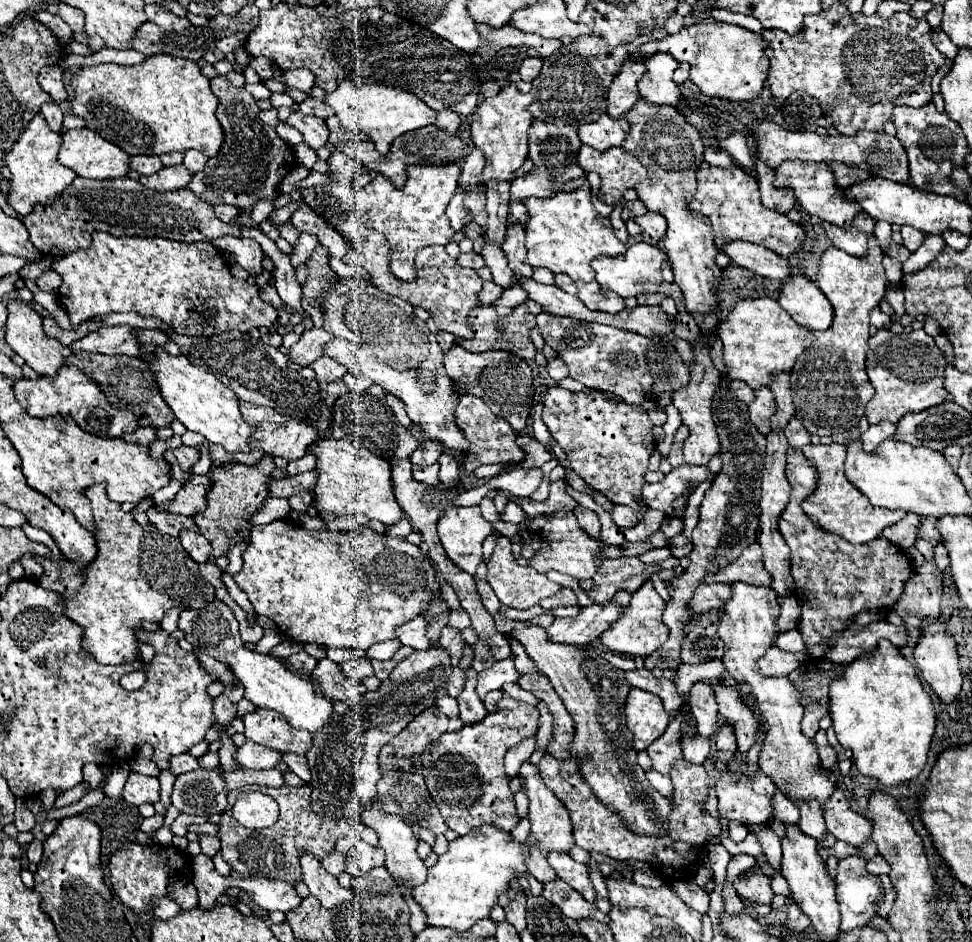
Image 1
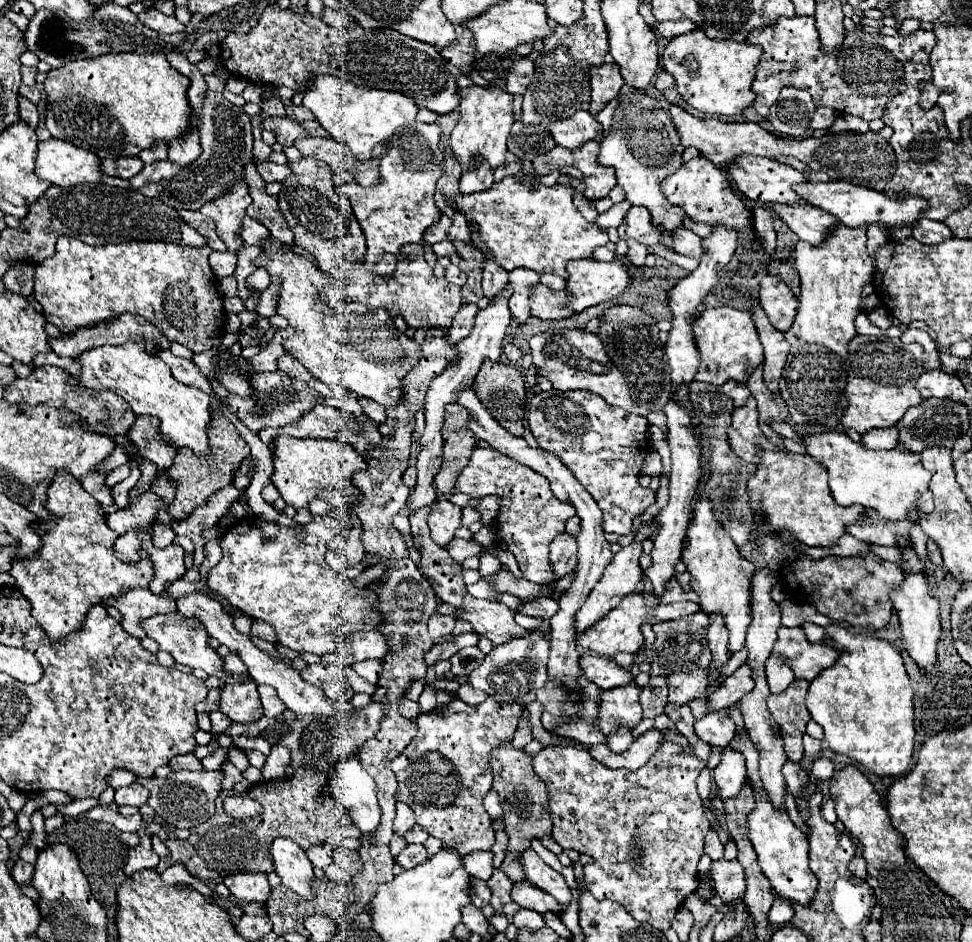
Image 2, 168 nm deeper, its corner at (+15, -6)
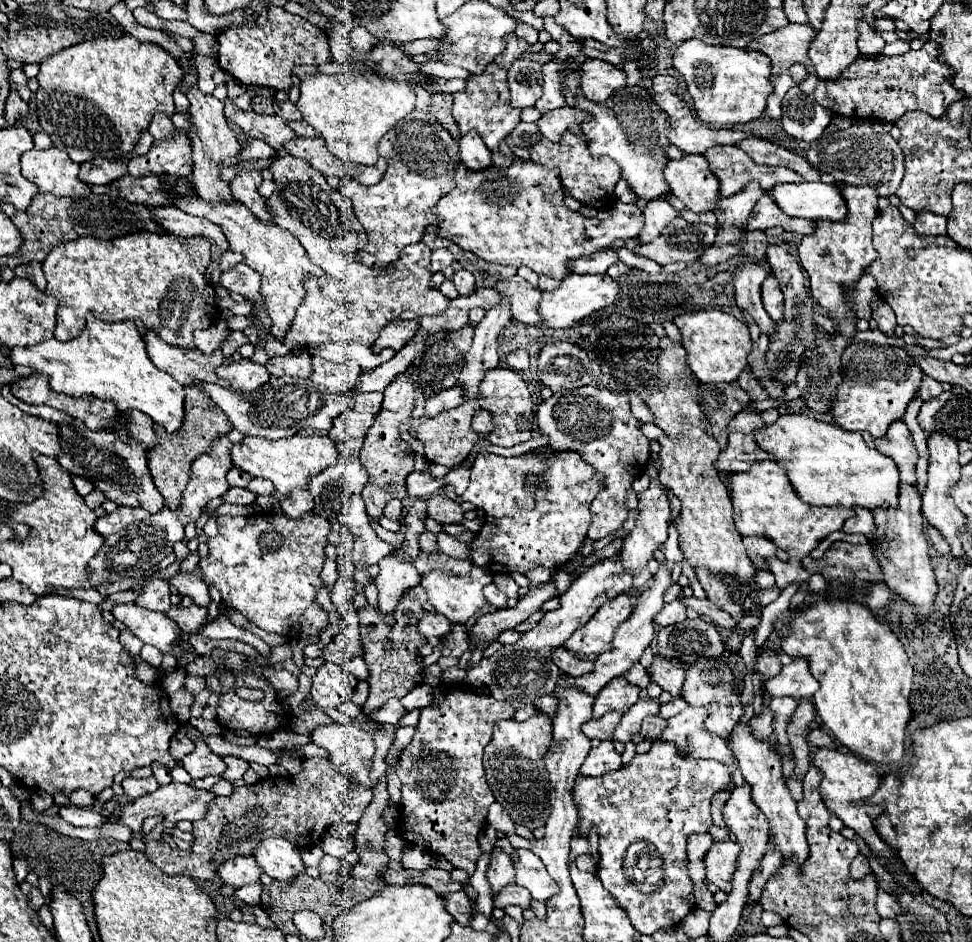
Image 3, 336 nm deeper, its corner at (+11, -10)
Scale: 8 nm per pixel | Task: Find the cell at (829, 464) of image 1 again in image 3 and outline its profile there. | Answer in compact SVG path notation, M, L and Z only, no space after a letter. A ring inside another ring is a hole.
M773 460L759 462L747 472L729 476L729 496L733 502L733 520L741 536L763 536L789 556L805 558L821 538L843 528L843 522L853 516L853 510L839 506L809 506L797 498L787 482L785 470Z

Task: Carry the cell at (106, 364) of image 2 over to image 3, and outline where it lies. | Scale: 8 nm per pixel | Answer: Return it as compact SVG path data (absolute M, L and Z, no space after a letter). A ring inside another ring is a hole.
M87 314L87 326L83 328L83 332L77 338L67 340L67 342L59 342L57 338L51 338L51 340L41 342L39 346L13 348L11 360L13 360L13 364L29 366L35 374L49 376L49 384L55 392L63 392L69 396L91 394L91 396L97 396L101 400L113 402L117 406L117 410L121 410L121 412L141 410L147 416L151 416L153 422L161 424L169 434L175 432L185 418L183 416L183 386L177 380L173 380L167 372L161 372L159 368L155 368L155 364L147 356L145 342L143 342L143 338L141 338L141 334L133 322L109 324L109 322L95 318L93 314Z

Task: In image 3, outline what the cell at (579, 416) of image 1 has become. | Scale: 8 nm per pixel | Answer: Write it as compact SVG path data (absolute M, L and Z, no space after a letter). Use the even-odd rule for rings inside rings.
M599 386L561 390L539 406L537 424L549 438L549 446L553 446L553 450L573 450L605 476L605 490L601 490L591 502L593 518L587 536L591 540L599 540L621 528L627 520L625 492L645 470L651 458L649 440L641 434L641 422L629 410L629 398L623 392Z

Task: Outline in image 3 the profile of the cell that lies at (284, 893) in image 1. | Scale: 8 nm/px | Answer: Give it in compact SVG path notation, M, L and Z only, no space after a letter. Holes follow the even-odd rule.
M237 856L237 858L233 858L233 860L223 862L223 864L217 868L217 874L221 876L221 880L223 880L225 884L235 886L235 888L241 888L241 886L259 882L261 868L257 866L257 862L255 862L253 856Z

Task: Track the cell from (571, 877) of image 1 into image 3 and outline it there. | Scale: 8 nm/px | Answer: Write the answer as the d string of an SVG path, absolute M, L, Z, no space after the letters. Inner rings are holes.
M513 850L511 860L515 866L515 884L527 888L531 896L539 902L547 902L553 894L557 894L559 886L547 874L541 858L537 858L529 850Z

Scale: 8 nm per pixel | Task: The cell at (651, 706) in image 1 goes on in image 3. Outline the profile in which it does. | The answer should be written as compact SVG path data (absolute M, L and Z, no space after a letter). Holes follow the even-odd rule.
M624 676L613 678L595 698L593 704L593 718L601 718L605 712L611 710L629 710L639 700L640 688L629 683Z

